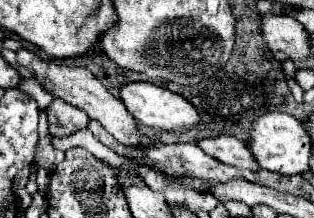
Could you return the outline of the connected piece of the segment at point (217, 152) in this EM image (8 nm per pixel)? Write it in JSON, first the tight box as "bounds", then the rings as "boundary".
{"bounds":[197,135,257,169],"boundary":[[[217,135],[197,141],[197,145],[211,157],[223,161],[225,165],[233,165],[239,169],[257,169],[257,161],[251,157],[249,147],[231,135]]]}

